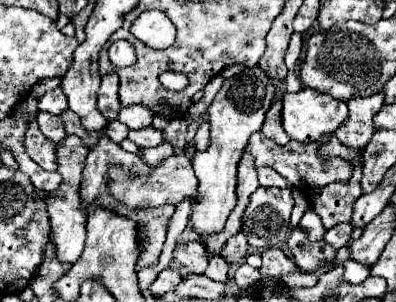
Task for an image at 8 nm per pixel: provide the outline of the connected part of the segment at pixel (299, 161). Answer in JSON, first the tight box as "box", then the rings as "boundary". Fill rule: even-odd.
{"box":[247,131,351,191],"boundary":[[[257,131],[251,135],[247,149],[253,153],[257,167],[271,167],[279,175],[289,179],[293,187],[301,187],[301,191],[311,191],[311,189],[323,187],[327,183],[345,181],[347,177],[351,177],[351,167],[347,167],[347,161],[337,159],[337,157],[319,157],[319,147],[323,143],[327,143],[327,139],[329,137],[323,135],[319,141],[313,141],[313,143],[299,143],[299,141],[291,139],[287,145],[277,145]]]}

